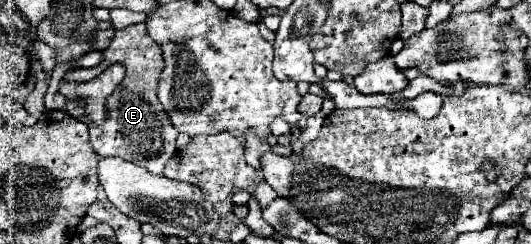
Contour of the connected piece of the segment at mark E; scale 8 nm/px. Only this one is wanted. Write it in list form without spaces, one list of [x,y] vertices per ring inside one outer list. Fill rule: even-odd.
[[[132,24],[128,28],[116,30],[110,46],[104,50],[104,60],[96,68],[80,68],[66,78],[74,82],[88,82],[90,78],[98,76],[102,68],[120,62],[126,66],[126,76],[124,80],[116,86],[114,94],[110,96],[108,102],[108,120],[104,124],[88,124],[90,128],[90,144],[96,154],[100,156],[120,156],[126,158],[136,158],[136,164],[148,168],[152,174],[162,174],[164,172],[164,158],[172,158],[176,154],[176,136],[178,132],[174,126],[170,126],[170,120],[166,120],[166,112],[162,110],[162,104],[156,98],[156,84],[158,84],[158,74],[162,72],[162,50],[160,46],[146,34],[144,24]]]

